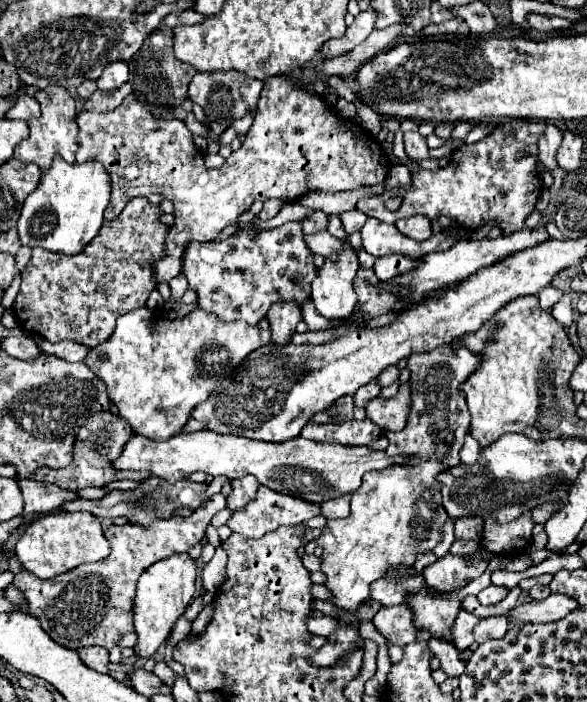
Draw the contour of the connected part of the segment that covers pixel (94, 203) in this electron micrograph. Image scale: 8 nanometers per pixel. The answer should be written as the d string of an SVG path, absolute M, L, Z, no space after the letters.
M54 156L52 166L42 172L38 188L24 200L18 234L22 244L46 248L56 254L74 256L98 234L102 214L110 202L110 176L100 162L90 160L84 164L68 164L64 158Z

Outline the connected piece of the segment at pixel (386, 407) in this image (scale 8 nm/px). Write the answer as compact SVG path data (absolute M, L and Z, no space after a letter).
M402 384L398 394L392 398L374 398L366 404L366 416L378 424L382 430L400 432L406 426L408 410L410 410L410 384Z

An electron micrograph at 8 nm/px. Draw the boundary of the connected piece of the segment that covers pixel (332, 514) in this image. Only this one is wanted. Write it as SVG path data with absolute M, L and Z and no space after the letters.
M350 496L322 502L320 508L322 508L324 518L344 518L348 516L348 510L350 510Z

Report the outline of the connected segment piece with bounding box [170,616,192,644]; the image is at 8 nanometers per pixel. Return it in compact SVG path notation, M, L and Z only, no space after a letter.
M182 616L180 622L176 622L176 626L174 626L172 634L170 634L170 640L176 644L176 642L180 642L182 638L186 638L186 636L190 634L190 630L192 630L192 622Z

